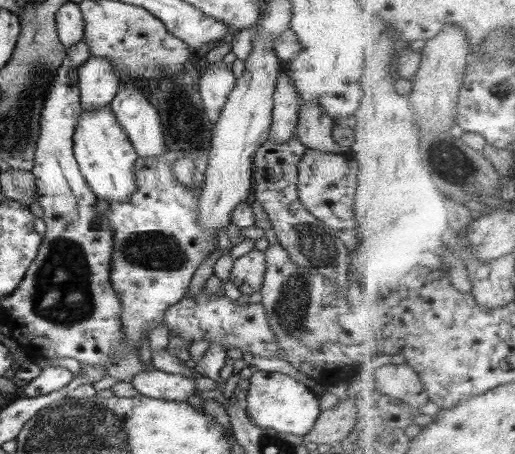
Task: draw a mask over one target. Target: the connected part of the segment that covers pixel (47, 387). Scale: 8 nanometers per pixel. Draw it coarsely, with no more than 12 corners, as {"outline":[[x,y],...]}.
{"outline":[[46,366],[28,381],[21,394],[48,395],[66,387],[73,374],[61,366]]}

